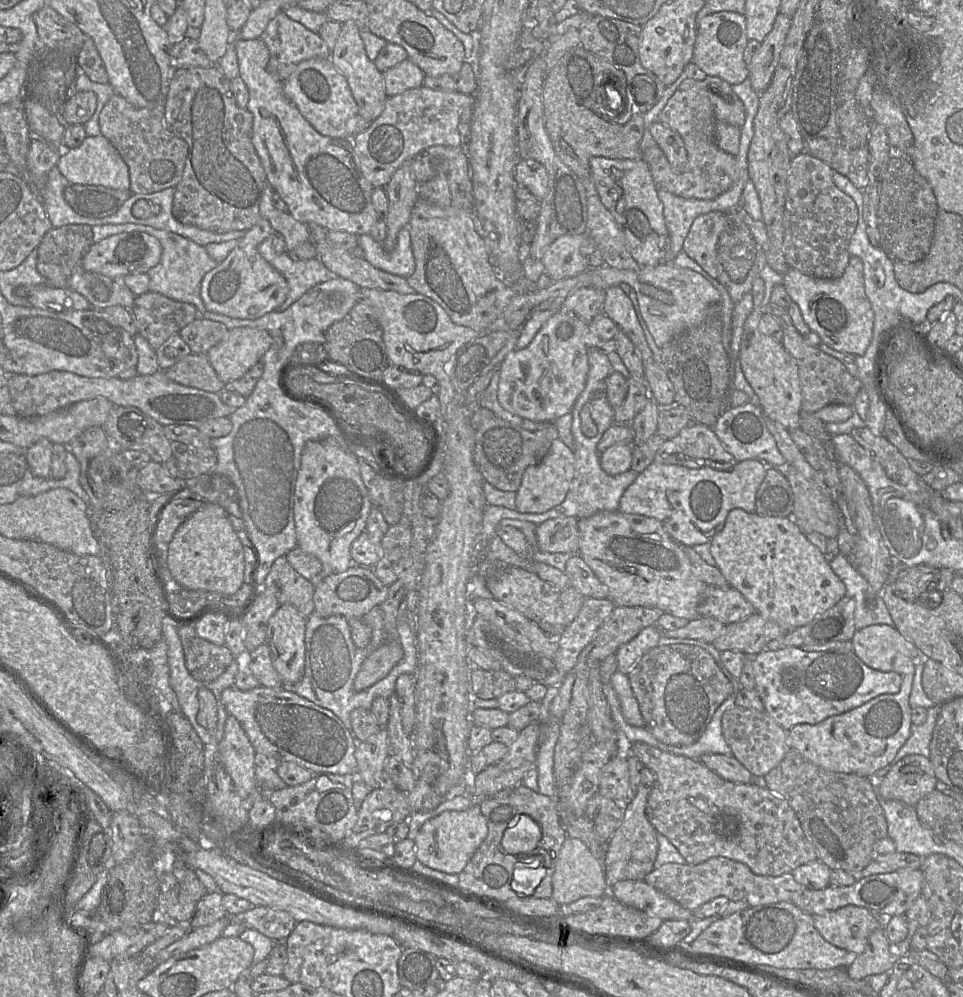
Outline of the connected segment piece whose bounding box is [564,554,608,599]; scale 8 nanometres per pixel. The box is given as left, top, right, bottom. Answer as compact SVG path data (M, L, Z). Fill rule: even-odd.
M575 554L571 557L564 570L569 585L574 587L585 598L608 598L608 589L602 584L585 561Z

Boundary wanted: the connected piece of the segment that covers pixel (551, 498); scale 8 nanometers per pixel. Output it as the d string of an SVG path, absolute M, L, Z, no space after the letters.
M558 437L552 442L545 458L539 464L526 469L516 492L516 510L520 513L539 514L561 504L571 487L574 471L574 452Z

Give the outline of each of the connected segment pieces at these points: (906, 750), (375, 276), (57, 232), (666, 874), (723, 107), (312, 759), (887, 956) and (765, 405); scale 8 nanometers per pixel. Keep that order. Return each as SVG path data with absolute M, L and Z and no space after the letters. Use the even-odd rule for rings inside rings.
M937 705L927 709L926 721L921 725L911 725L910 737L899 749L895 758L888 765L874 774L878 779L878 786L889 770L903 757L910 754L917 754L930 759L930 742L932 740L932 734L936 726L940 710L941 707Z
M316 223L308 224L311 240L317 250L317 258L333 273L355 283L360 288L376 288L412 294L416 291L407 283L405 277L375 268L366 259L357 258L341 248L333 246L328 240L328 232Z
M69 224L52 227L37 247L37 270L44 278L44 284L54 288L68 287L73 270L82 264L82 259L94 243L92 227L86 224Z
M721 856L698 865L667 863L654 869L644 880L692 912L719 896L725 896L730 901L746 900L750 907L782 901L795 904L795 899L807 889L794 879L792 873L780 876L757 875L744 863Z
M715 76L704 80L685 79L661 111L658 122L676 131L685 144L688 166L684 173L676 173L662 149L656 145L642 152L652 179L657 188L687 199L714 200L728 191L736 181L736 158L720 149L715 143L715 128L718 122L742 127L746 110L731 85Z
M234 685L222 691L220 703L228 715L240 723L256 753L265 754L279 761L294 762L313 773L338 775L353 774L358 777L358 764L355 758L357 740L330 710L297 695L289 687L269 688L258 686L252 690L241 691Z
M879 927L868 937L864 953L857 956L847 972L851 979L862 980L870 975L890 972L895 959L895 946L889 942L884 928Z
M759 275L753 281L751 293L753 310L744 323L740 343L741 369L756 395L756 403L762 409L765 417L780 423L788 431L799 429L802 391L798 366L780 342L759 331L760 320L765 314L765 307L762 306L765 286Z

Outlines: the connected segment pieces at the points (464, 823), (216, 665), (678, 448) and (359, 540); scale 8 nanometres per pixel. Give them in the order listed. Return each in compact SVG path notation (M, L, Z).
M480 805L463 811L447 810L423 823L414 839L416 857L423 865L447 874L460 874L488 834Z
M195 626L178 628L185 665L189 674L198 681L214 681L235 659L225 644L217 645L198 636Z
M696 422L665 441L656 453L654 462L691 469L708 467L719 471L729 471L737 463L725 450L713 428Z
M372 507L365 528L354 540L350 556L355 565L374 567L381 558L381 542L389 525L382 513Z

